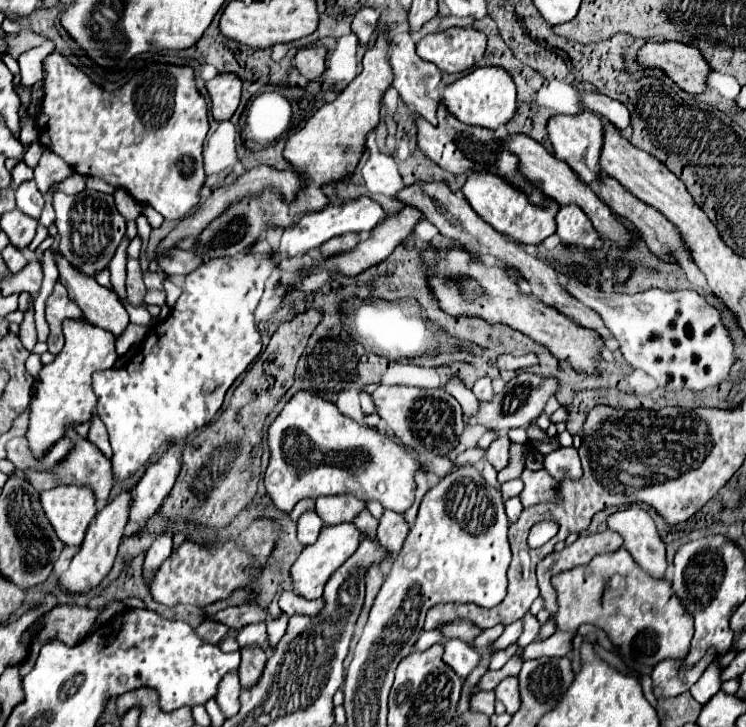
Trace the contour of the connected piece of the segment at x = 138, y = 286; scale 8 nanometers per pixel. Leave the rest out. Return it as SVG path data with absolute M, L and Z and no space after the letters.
M128 259L128 275L126 275L126 293L130 305L144 305L146 285L144 285L144 273L140 269L138 259Z

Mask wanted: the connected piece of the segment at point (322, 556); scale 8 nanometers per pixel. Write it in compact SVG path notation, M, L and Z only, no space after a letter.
M354 523L324 525L316 543L308 545L290 569L292 579L294 579L294 591L304 595L306 599L320 597L324 591L324 583L330 579L332 571L336 571L336 567L340 567L340 563L344 563L344 559L348 559L348 555L352 555L358 549L360 541L362 541L362 531Z

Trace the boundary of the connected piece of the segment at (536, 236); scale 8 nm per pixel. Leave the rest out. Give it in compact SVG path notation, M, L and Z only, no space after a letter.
M474 171L474 173L468 177L468 181L462 187L464 197L468 199L472 209L486 223L490 223L496 231L506 233L520 243L542 243L548 235L552 235L556 231L554 217L556 217L556 211L560 209L560 203L556 203L550 197L544 197L542 207L532 205L528 195L524 191L520 191L518 187L514 187L512 183L508 183L504 177L494 175L490 171Z

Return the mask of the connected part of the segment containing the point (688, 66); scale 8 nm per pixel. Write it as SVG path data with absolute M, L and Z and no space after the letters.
M648 41L638 53L638 61L648 67L660 67L680 89L688 93L704 93L706 79L712 73L702 51L696 45L680 41Z

